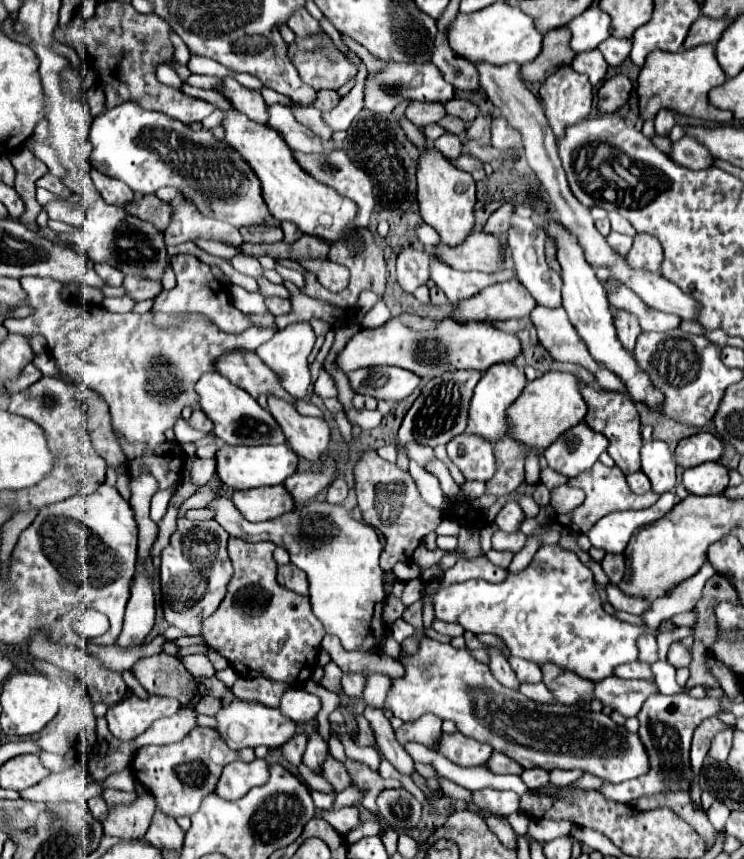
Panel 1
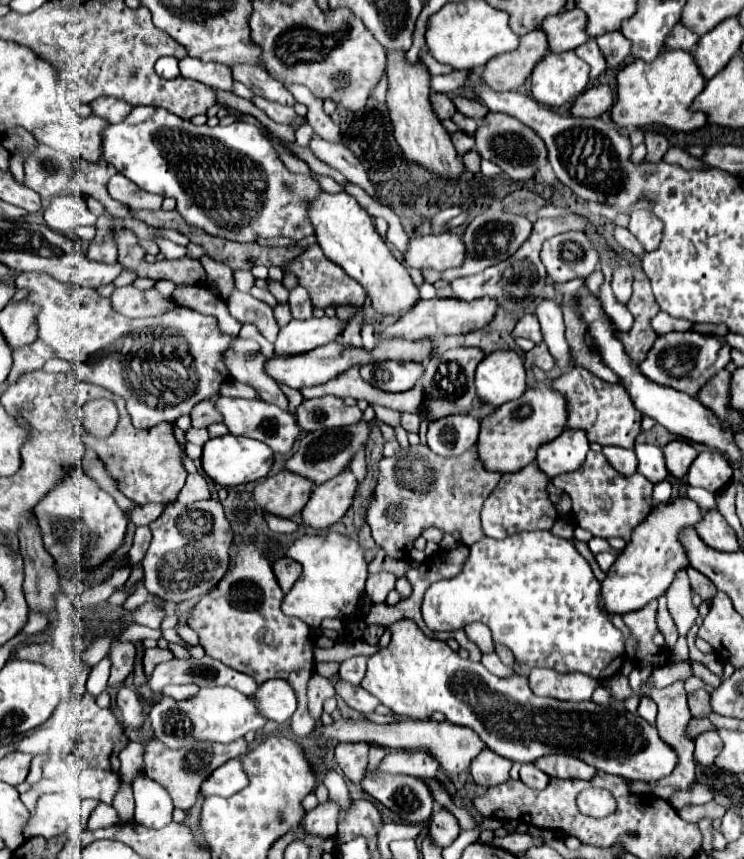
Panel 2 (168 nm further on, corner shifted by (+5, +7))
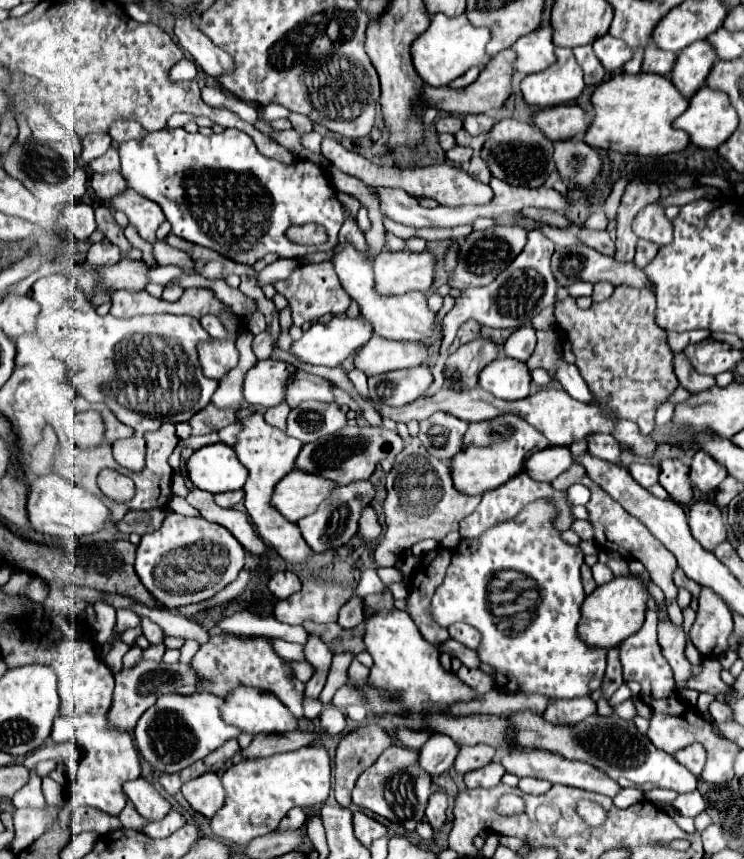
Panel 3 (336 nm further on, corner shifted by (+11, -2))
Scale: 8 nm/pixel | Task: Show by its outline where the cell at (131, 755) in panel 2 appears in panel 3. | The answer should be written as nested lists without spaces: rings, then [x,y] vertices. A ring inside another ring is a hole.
[[[126,797],[126,806],[119,815],[124,829],[142,831],[148,822],[136,811],[132,802]]]

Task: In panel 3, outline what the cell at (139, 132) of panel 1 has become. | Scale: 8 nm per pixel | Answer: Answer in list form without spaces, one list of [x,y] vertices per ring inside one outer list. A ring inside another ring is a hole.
[[[164,128],[164,130],[158,130],[158,132],[146,134],[146,138],[142,138],[142,140],[130,140],[130,142],[120,144],[118,152],[120,152],[120,164],[122,164],[122,166],[120,166],[120,172],[122,172],[122,176],[126,178],[128,186],[134,188],[138,194],[150,198],[152,202],[156,202],[156,204],[162,208],[162,212],[164,212],[166,220],[172,224],[172,232],[174,232],[176,236],[180,236],[180,238],[184,238],[184,240],[188,240],[188,242],[192,242],[192,244],[210,248],[210,250],[214,250],[214,252],[218,252],[218,254],[222,254],[222,256],[226,256],[226,258],[230,258],[230,260],[234,260],[234,262],[252,266],[254,262],[258,262],[260,258],[264,258],[264,256],[270,254],[270,252],[278,254],[280,258],[302,258],[302,256],[312,254],[312,252],[330,252],[330,250],[338,244],[338,232],[340,232],[340,226],[344,224],[344,212],[342,212],[340,202],[338,202],[338,198],[336,198],[336,190],[334,190],[330,178],[326,176],[326,170],[324,170],[322,166],[316,166],[316,164],[308,162],[308,160],[296,160],[294,166],[286,166],[284,162],[266,158],[266,156],[262,156],[262,154],[258,152],[258,148],[254,146],[252,138],[250,138],[248,134],[236,130],[236,128],[226,128],[222,134],[212,134],[212,136],[202,136],[202,134],[198,134],[198,132],[196,132],[196,134],[188,134],[184,128],[174,128],[174,130],[166,130],[166,128]],[[308,222],[322,224],[322,226],[328,230],[328,242],[326,242],[326,244],[320,244],[320,246],[298,246],[298,244],[294,244],[294,242],[290,242],[290,240],[286,238],[286,230],[288,230],[290,226],[300,226],[300,224],[308,224]]]

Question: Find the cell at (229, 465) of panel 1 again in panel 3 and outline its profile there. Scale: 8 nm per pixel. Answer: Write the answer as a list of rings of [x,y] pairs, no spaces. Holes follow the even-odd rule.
[[[212,444],[194,450],[194,454],[186,460],[186,470],[196,488],[212,494],[240,490],[248,478],[248,470],[226,444]]]

